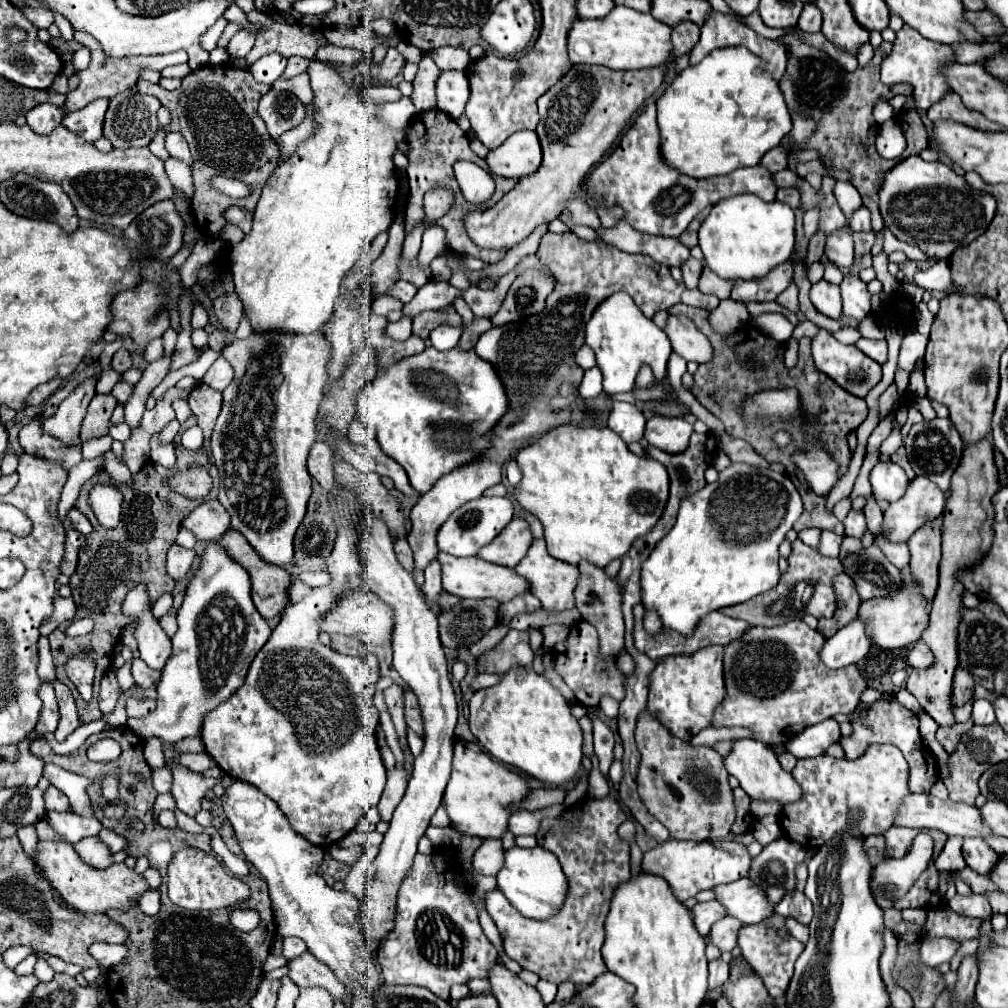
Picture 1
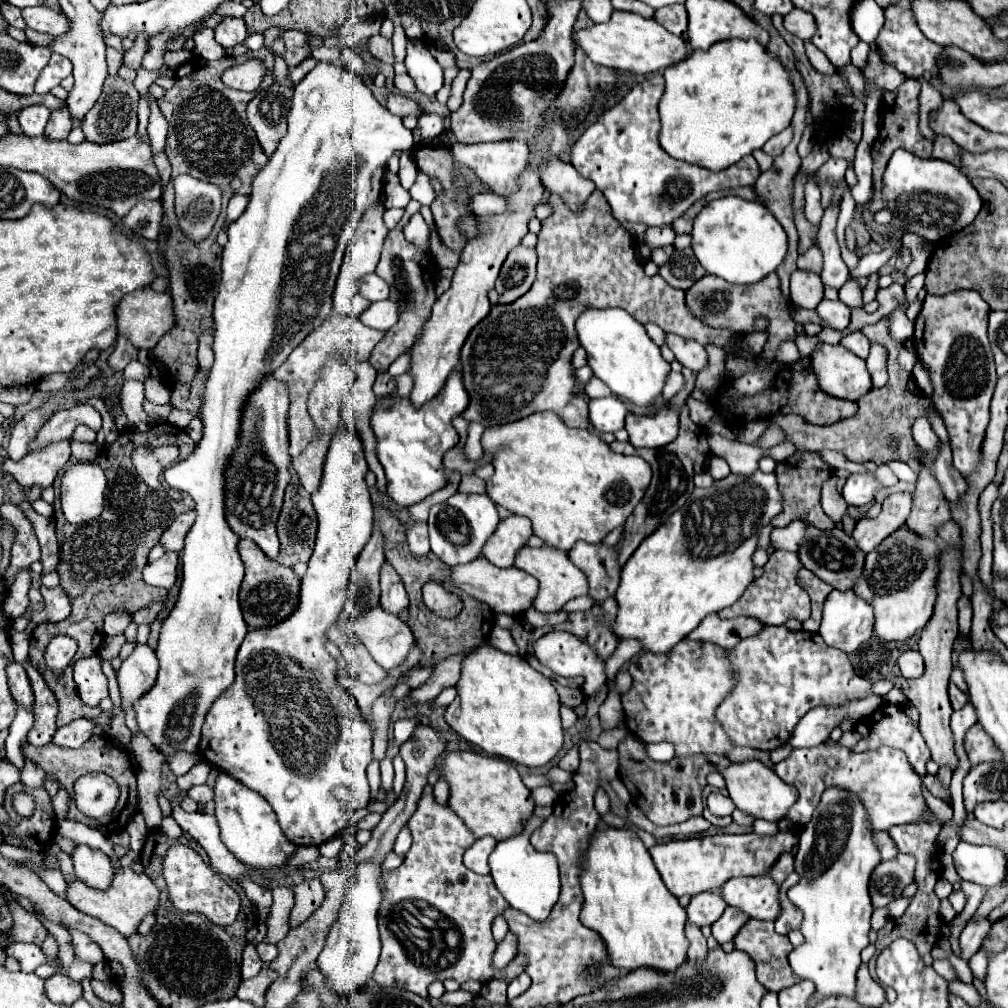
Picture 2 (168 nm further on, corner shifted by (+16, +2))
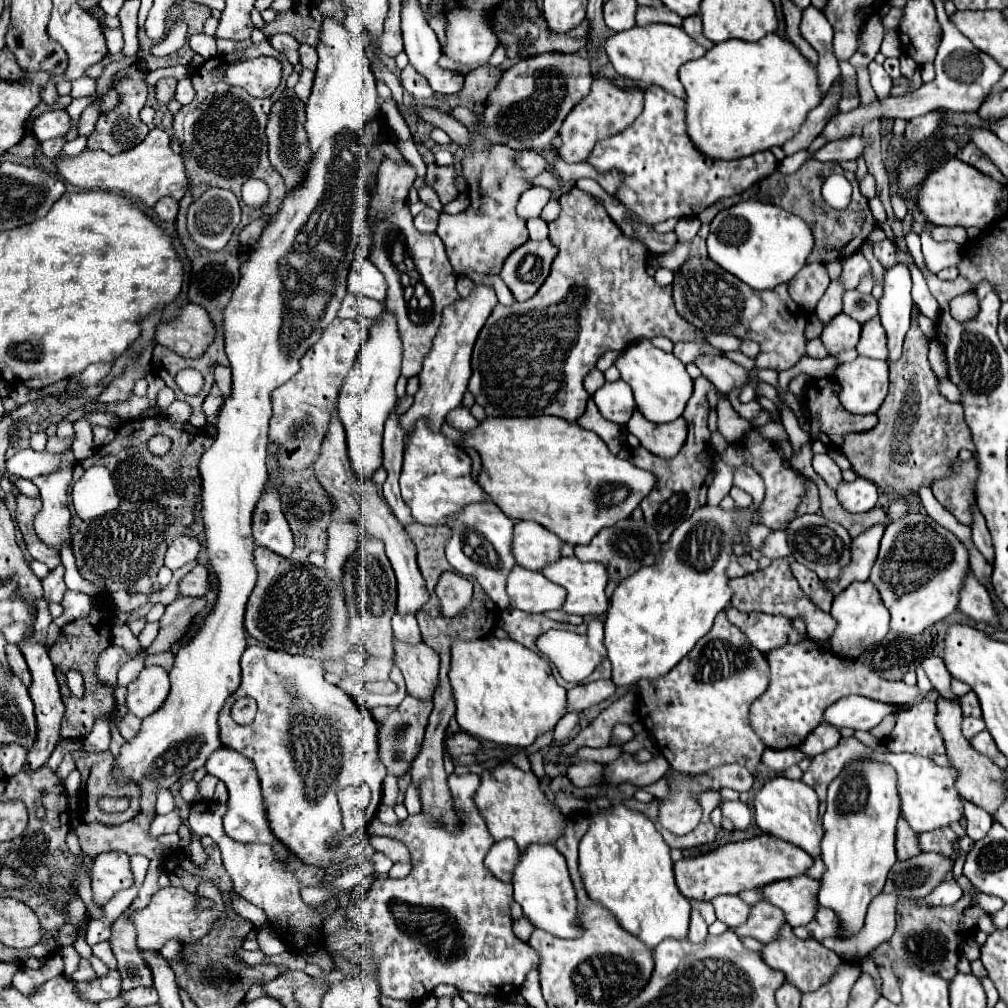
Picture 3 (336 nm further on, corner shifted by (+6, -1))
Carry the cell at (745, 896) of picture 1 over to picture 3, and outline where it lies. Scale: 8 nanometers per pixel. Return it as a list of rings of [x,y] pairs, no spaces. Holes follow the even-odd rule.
[[[806,875],[794,879],[782,879],[762,887],[766,901],[782,909],[786,921],[792,927],[806,925],[814,919],[814,913],[818,911],[818,901],[816,901],[818,889],[820,881]]]

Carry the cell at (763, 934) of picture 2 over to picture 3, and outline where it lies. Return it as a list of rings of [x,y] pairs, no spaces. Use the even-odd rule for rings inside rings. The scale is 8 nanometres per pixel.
[[[784,925],[778,939],[772,943],[766,943],[760,953],[770,967],[780,969],[786,975],[786,981],[796,983],[796,987],[802,993],[810,993],[810,991],[816,991],[818,987],[826,985],[832,979],[832,975],[836,973],[836,967],[842,963],[842,957],[838,957],[834,951],[820,945],[816,939],[806,939],[806,941],[798,939],[792,933],[790,925]]]

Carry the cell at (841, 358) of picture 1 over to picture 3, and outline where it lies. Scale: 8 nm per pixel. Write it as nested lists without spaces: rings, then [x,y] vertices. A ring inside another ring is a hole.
[[[858,357],[838,367],[836,379],[842,385],[840,403],[850,413],[876,413],[888,393],[888,363]]]

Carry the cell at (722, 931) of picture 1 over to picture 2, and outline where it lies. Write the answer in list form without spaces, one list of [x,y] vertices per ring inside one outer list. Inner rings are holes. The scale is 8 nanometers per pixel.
[[[728,906],[728,908],[724,910],[724,914],[712,924],[712,936],[716,938],[718,944],[730,942],[730,940],[736,936],[736,932],[744,926],[746,920],[748,920],[748,918],[744,916],[744,912],[740,912],[738,908]]]

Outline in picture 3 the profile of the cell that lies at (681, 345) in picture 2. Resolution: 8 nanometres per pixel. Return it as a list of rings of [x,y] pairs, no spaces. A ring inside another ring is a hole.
[[[704,355],[696,359],[698,369],[704,377],[708,377],[720,393],[730,393],[734,389],[742,389],[750,383],[750,371],[742,365],[730,361],[728,357],[712,357]]]

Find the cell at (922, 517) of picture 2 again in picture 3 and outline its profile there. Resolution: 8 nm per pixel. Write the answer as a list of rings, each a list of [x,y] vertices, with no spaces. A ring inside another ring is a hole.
[[[972,457],[966,463],[956,463],[950,479],[934,481],[932,491],[934,497],[962,523],[972,525],[972,505],[976,501],[976,485],[978,479],[978,459]]]

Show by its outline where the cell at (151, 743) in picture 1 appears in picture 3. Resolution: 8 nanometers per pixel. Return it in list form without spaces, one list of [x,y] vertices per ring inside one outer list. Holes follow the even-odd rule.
[[[144,667],[134,683],[128,685],[128,709],[134,711],[140,719],[154,713],[164,699],[168,697],[170,681],[168,673],[162,667]]]

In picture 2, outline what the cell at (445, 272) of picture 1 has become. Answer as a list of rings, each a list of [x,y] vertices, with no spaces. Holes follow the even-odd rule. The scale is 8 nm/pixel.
[[[414,214],[408,226],[404,228],[404,236],[408,242],[412,242],[416,248],[422,248],[424,252],[430,252],[430,230],[422,218],[422,214]]]

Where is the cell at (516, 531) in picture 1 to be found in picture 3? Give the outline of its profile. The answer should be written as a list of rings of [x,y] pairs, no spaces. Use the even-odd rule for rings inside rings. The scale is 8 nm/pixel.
[[[518,521],[514,525],[512,553],[516,557],[516,563],[526,569],[542,571],[546,565],[554,563],[562,557],[562,545],[562,539],[540,523]]]

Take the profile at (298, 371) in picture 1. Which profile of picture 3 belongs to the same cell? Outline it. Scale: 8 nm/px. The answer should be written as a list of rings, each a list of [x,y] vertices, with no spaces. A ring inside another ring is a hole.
[[[266,485],[266,491],[254,511],[254,543],[282,557],[290,557],[294,549],[290,525],[282,515],[278,493],[272,485]]]

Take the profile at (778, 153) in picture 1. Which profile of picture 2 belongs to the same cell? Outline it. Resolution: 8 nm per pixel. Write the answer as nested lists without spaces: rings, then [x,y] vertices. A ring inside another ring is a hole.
[[[786,128],[784,132],[780,132],[780,134],[776,134],[774,138],[770,138],[770,140],[762,146],[762,150],[764,150],[768,156],[778,158],[778,156],[782,154],[784,146],[786,146],[790,140],[792,140],[792,128]]]

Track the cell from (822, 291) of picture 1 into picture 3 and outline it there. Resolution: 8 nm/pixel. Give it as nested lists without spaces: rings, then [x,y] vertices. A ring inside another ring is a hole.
[[[808,263],[790,283],[788,283],[788,291],[790,297],[804,307],[806,311],[814,311],[816,303],[820,301],[820,297],[824,295],[824,291],[830,285],[830,277],[828,271],[822,263]]]

